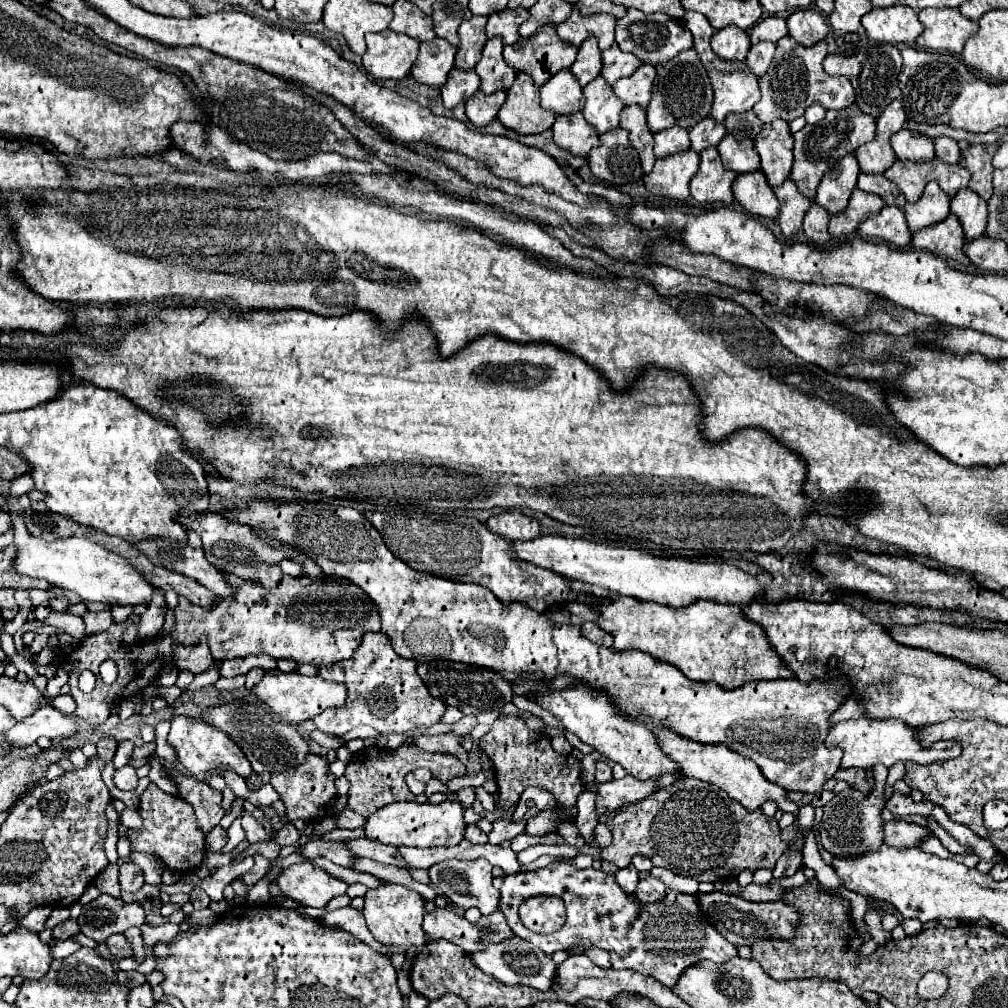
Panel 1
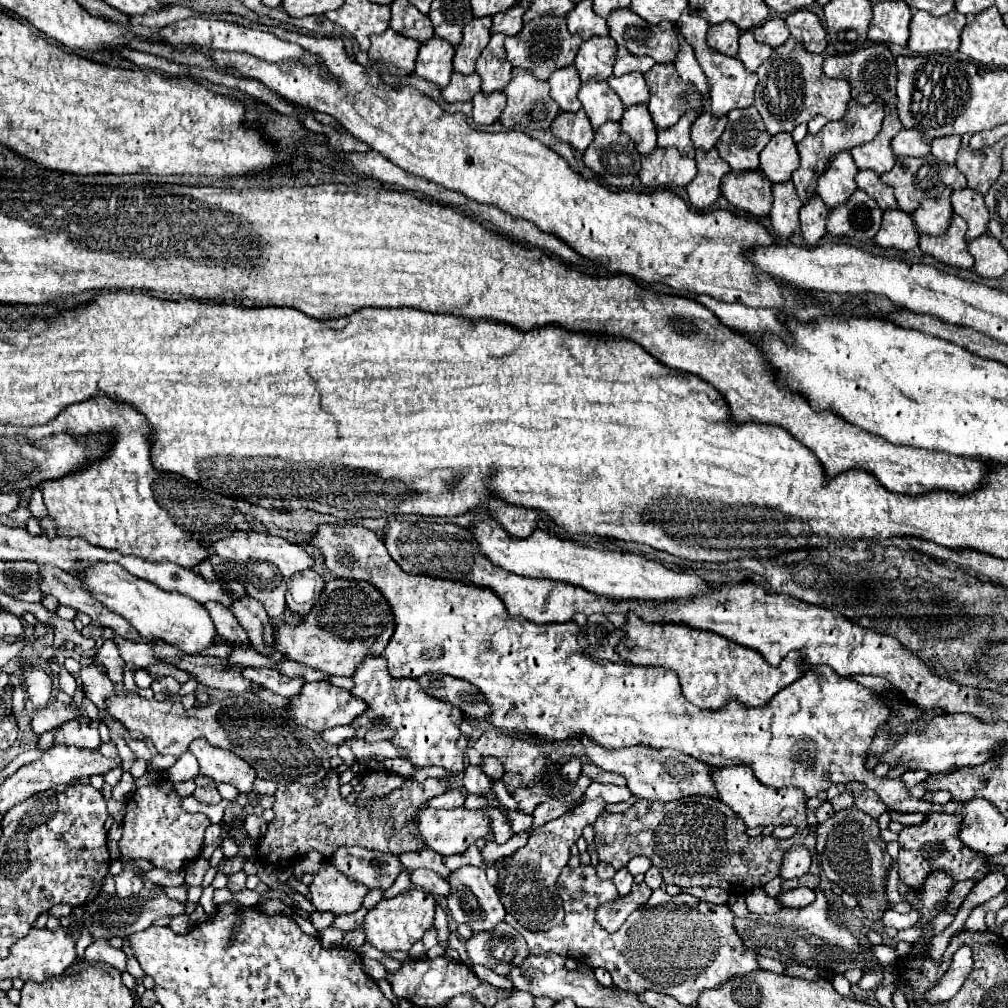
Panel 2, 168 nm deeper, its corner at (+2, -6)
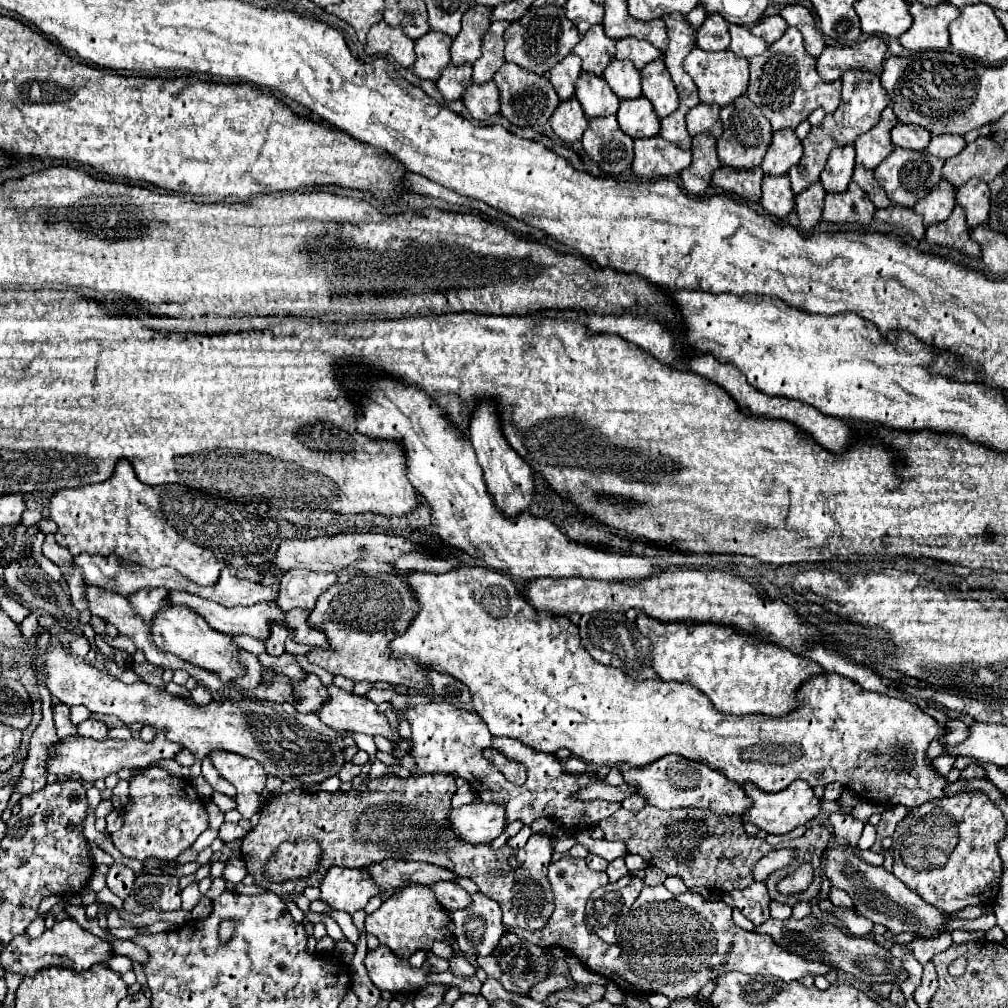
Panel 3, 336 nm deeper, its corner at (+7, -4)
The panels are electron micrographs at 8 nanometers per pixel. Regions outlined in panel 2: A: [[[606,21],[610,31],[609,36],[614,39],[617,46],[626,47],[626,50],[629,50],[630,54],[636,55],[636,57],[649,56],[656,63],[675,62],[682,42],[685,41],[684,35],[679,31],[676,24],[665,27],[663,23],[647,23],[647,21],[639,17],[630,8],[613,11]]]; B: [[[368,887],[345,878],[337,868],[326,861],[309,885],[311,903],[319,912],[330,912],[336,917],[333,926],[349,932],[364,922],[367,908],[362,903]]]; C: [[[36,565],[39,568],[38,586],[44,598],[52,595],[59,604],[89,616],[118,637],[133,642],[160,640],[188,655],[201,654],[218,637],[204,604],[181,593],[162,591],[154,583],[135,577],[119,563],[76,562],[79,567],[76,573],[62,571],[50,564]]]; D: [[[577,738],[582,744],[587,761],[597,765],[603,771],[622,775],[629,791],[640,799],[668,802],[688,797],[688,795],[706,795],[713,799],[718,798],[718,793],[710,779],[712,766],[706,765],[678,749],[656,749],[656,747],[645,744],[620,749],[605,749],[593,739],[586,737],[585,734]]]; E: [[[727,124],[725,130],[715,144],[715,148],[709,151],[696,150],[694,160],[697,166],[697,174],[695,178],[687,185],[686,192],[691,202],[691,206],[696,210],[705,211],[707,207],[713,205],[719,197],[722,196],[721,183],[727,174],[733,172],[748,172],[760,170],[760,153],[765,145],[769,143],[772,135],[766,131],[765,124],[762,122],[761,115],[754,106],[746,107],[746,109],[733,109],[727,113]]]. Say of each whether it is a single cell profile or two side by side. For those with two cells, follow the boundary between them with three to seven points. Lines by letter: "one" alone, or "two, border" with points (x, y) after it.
A: one
B: two, border (361, 906), (353, 912), (342, 913), (336, 916)
C: two, border (75, 573), (74, 577), (89, 594), (108, 610), (124, 618), (143, 637), (150, 639)
D: one
E: two, border (716, 148), (718, 154), (732, 170)

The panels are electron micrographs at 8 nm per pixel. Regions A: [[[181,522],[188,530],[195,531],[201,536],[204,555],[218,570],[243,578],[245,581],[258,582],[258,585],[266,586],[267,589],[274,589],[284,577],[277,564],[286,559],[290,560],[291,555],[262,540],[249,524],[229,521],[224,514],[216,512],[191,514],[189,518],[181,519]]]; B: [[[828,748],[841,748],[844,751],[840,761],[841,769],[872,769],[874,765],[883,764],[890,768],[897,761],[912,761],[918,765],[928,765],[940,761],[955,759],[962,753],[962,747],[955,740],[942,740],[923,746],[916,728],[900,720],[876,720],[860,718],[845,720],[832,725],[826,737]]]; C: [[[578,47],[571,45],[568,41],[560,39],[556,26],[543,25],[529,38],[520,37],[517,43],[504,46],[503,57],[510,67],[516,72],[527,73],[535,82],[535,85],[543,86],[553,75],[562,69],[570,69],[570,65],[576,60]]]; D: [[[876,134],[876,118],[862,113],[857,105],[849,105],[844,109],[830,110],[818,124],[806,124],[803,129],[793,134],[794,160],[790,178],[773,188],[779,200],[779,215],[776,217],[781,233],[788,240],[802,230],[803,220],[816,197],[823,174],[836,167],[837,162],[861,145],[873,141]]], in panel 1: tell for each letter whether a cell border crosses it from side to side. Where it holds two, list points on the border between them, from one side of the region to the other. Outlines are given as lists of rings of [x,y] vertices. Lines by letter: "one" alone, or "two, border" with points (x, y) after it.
A: one
B: one
C: one
D: two, border (790, 177), (797, 188), (812, 201)

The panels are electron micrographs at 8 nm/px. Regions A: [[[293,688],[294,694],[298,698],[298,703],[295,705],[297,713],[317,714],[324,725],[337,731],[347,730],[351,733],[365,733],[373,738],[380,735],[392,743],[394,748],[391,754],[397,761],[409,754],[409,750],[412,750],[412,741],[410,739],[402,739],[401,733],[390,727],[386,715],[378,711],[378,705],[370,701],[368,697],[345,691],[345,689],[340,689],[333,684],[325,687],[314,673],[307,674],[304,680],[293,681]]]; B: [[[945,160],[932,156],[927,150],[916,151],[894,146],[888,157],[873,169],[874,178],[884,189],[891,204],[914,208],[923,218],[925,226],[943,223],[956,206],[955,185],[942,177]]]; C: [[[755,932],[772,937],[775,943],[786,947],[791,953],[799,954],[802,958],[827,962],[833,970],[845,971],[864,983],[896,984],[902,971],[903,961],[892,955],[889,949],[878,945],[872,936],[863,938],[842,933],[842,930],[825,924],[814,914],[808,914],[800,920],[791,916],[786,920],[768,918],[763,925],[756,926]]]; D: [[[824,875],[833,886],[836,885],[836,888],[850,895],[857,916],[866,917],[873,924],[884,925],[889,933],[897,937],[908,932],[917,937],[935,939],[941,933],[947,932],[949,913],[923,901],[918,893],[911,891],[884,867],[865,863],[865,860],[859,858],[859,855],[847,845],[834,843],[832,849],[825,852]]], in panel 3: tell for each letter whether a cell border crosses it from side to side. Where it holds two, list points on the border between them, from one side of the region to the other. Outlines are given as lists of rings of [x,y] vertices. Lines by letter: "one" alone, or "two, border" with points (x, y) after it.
A: two, border (327, 687), (329, 698), (319, 708), (317, 713)
B: two, border (942, 179), (927, 193), (913, 207)
C: one
D: one

